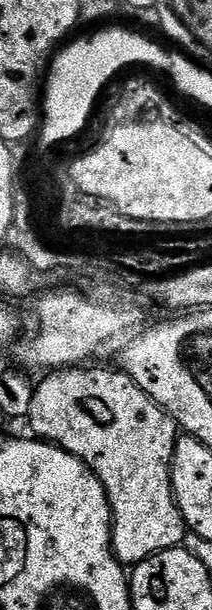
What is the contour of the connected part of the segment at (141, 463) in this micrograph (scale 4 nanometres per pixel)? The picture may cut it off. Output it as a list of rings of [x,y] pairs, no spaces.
[[[64,368],[48,373],[43,383],[35,386],[35,395],[33,396],[33,408],[29,415],[31,422],[30,433],[36,439],[44,442],[50,442],[52,446],[59,446],[65,452],[77,456],[86,464],[93,473],[101,480],[105,488],[107,498],[111,502],[111,548],[115,551],[116,558],[123,563],[124,567],[134,568],[146,558],[151,558],[154,554],[160,554],[166,550],[172,550],[175,546],[183,546],[189,531],[187,524],[183,520],[183,514],[179,511],[179,505],[175,502],[175,493],[171,487],[171,461],[175,451],[177,441],[177,423],[166,410],[162,410],[158,404],[145,393],[129,375],[124,374],[122,369],[115,370],[87,370],[91,368]]]

